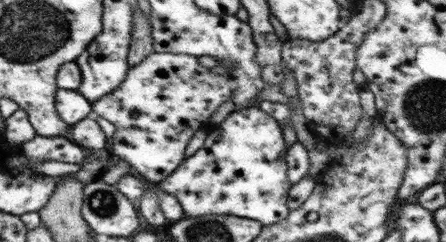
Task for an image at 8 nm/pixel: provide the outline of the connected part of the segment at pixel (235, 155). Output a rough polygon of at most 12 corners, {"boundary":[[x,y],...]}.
{"boundary":[[261,108],[211,126],[158,186],[186,217],[289,215],[287,149]]}

